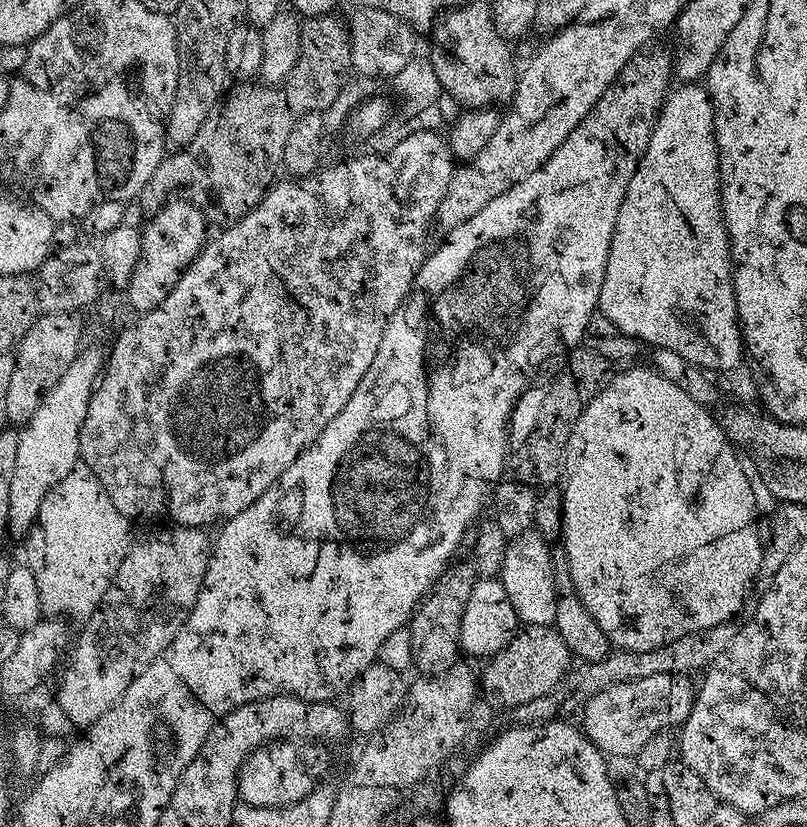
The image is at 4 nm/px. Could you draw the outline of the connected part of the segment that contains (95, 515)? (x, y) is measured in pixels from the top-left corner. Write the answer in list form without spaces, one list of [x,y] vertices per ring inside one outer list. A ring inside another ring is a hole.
[[[77,466],[70,470],[70,474],[46,494],[41,509],[38,510],[37,520],[26,536],[26,567],[32,571],[34,580],[38,582],[42,613],[52,618],[76,619],[77,622],[91,616],[102,602],[106,590],[116,576],[118,566],[133,543],[134,537],[128,528],[131,528],[130,521],[120,513],[118,506],[114,506],[110,494],[106,494],[102,482],[94,478],[90,469]]]

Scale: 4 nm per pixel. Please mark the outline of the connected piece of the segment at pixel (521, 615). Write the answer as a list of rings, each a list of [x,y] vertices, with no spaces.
[[[534,530],[511,537],[506,546],[499,580],[506,586],[506,598],[514,606],[514,614],[521,625],[555,625],[558,602],[556,601],[556,578],[558,567],[552,561],[553,545]]]

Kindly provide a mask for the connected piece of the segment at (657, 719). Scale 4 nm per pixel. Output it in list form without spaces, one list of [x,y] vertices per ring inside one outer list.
[[[654,674],[650,678],[610,685],[594,698],[590,698],[590,702],[582,709],[585,724],[583,727],[586,729],[588,740],[598,745],[605,754],[635,754],[642,750],[642,746],[650,742],[654,734],[675,729],[678,722],[688,717],[694,699],[694,684],[690,681],[688,676]]]

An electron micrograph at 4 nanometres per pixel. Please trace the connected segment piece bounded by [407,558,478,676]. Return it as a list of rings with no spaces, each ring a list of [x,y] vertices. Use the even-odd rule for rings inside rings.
[[[457,559],[445,568],[444,573],[412,614],[407,625],[412,635],[414,654],[412,663],[421,673],[430,676],[443,676],[458,663],[462,656],[460,635],[462,634],[462,616],[466,614],[466,604],[478,579],[471,559]]]

